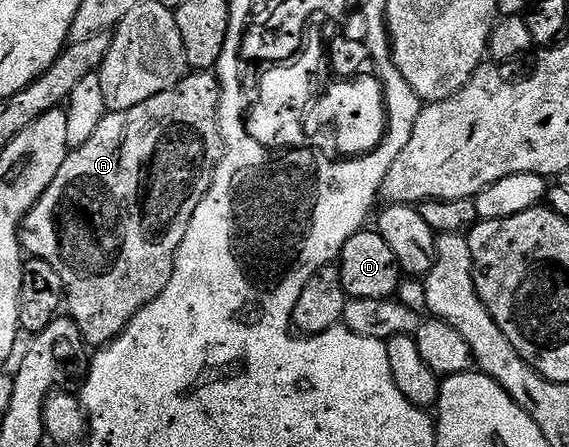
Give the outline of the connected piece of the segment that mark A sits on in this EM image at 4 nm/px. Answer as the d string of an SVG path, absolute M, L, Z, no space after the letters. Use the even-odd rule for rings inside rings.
M189 73L181 83L174 85L174 89L166 89L166 93L150 97L150 101L142 101L142 105L134 105L134 109L109 111L104 116L102 125L94 129L86 145L69 150L66 161L62 161L62 169L58 169L58 177L50 181L46 193L42 193L30 213L24 216L20 225L20 246L31 258L45 259L50 269L54 269L54 273L62 277L67 314L78 325L89 348L99 349L114 342L128 328L133 317L146 305L150 305L150 301L157 299L166 285L170 285L176 254L186 237L186 229L190 229L194 209L198 209L202 197L210 189L212 174L220 163L223 150L224 139L220 135L220 81L212 73Z

